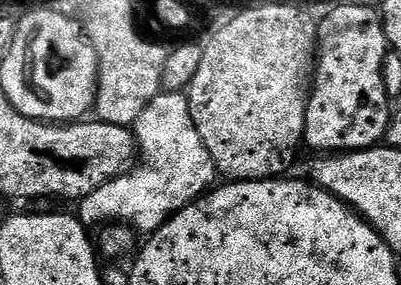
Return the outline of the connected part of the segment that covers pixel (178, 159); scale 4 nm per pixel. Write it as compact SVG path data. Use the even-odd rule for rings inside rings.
M161 91L160 95L154 98L154 102L150 102L150 106L142 110L142 114L135 122L134 131L138 145L138 166L126 175L110 180L106 186L94 190L94 194L79 201L78 218L89 229L96 230L115 222L127 224L140 234L154 233L166 223L168 217L175 212L181 212L187 204L200 199L217 183L218 173L210 158L210 150L206 150L206 142L202 142L198 134L194 118L190 118L188 97L184 92Z

